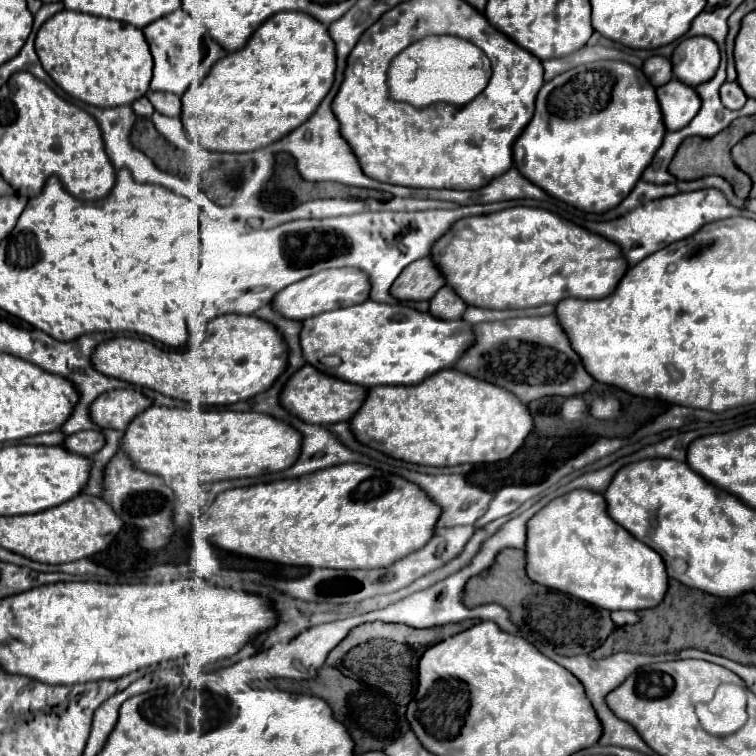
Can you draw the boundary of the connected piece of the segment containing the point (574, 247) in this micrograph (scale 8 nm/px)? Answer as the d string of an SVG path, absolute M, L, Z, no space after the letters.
M505 208L485 216L467 216L457 220L443 236L433 242L429 252L431 262L441 268L445 284L451 286L465 304L495 310L517 310L541 304L557 304L563 298L597 300L605 298L617 286L617 280L625 274L625 258L617 246L585 228L565 222L557 214L539 208Z

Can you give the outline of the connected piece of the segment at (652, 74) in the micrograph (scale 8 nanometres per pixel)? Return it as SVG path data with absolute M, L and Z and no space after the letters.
M653 56L653 58L645 60L643 72L645 72L645 76L649 78L649 82L651 82L655 88L667 84L667 82L673 78L671 64L669 64L669 60L663 58L663 56Z

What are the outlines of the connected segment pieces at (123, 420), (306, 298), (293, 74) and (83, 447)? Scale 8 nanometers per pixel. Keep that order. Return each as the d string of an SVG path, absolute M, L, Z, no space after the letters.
M133 388L111 390L93 400L93 404L89 406L89 416L93 424L103 430L113 428L123 432L123 428L127 428L127 424L149 406L151 400L145 398L141 392L135 392Z
M337 268L329 272L317 272L313 276L307 276L305 280L289 284L287 288L275 294L271 306L277 314L281 312L281 316L289 320L305 320L321 312L329 312L333 308L361 304L367 298L369 298L369 280L365 280L365 276L361 276L355 268Z
M279 12L273 14L271 18L267 18L249 38L247 46L227 54L225 58L217 60L217 64L213 64L213 68L209 70L209 76L199 78L197 84L193 84L183 96L181 96L181 122L189 134L189 138L193 142L197 142L199 146L203 146L205 150L211 152L251 152L251 150L259 150L263 146L269 146L271 142L281 140L283 136L287 136L289 132L293 132L293 128L301 126L305 120L309 120L309 116L317 110L317 104L321 104L321 100L327 96L327 92L331 90L333 84L333 74L335 74L335 44L331 40L331 36L327 34L327 26L323 26L319 20L313 20L313 16L303 14L303 12Z
M87 430L87 432L77 432L77 434L67 436L63 442L63 448L69 452L75 452L79 456L91 456L91 454L99 452L103 444L105 444L105 438L101 432Z

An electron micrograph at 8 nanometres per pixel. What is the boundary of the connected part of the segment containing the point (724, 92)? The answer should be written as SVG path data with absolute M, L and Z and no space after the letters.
M725 82L721 86L721 102L725 108L729 110L739 110L743 108L743 104L747 102L747 96L745 92L739 88L737 82Z

